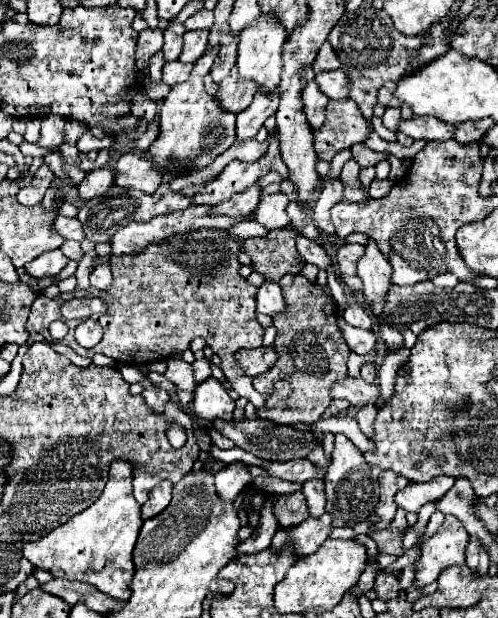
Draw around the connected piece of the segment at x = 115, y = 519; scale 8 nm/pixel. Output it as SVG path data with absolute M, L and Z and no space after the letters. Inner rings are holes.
M113 461L101 497L85 511L71 517L65 525L53 529L49 535L33 543L23 543L23 555L35 567L51 571L53 577L85 581L95 585L105 595L127 601L129 583L133 577L131 553L139 529L143 525L141 507L133 497L131 479L133 479L133 467L125 461Z

